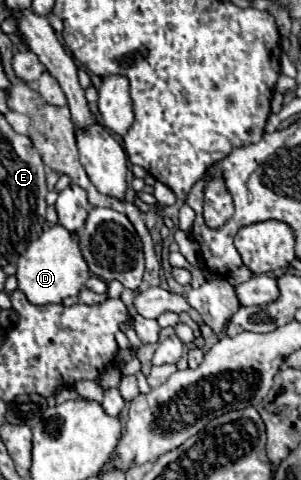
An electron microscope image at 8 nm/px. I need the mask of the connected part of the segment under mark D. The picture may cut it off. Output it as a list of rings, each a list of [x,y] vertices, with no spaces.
[[[53,224],[27,248],[27,254],[17,262],[17,278],[19,290],[25,292],[31,304],[59,304],[67,296],[79,294],[89,278],[89,268],[81,252],[79,234],[63,228],[61,224]]]

